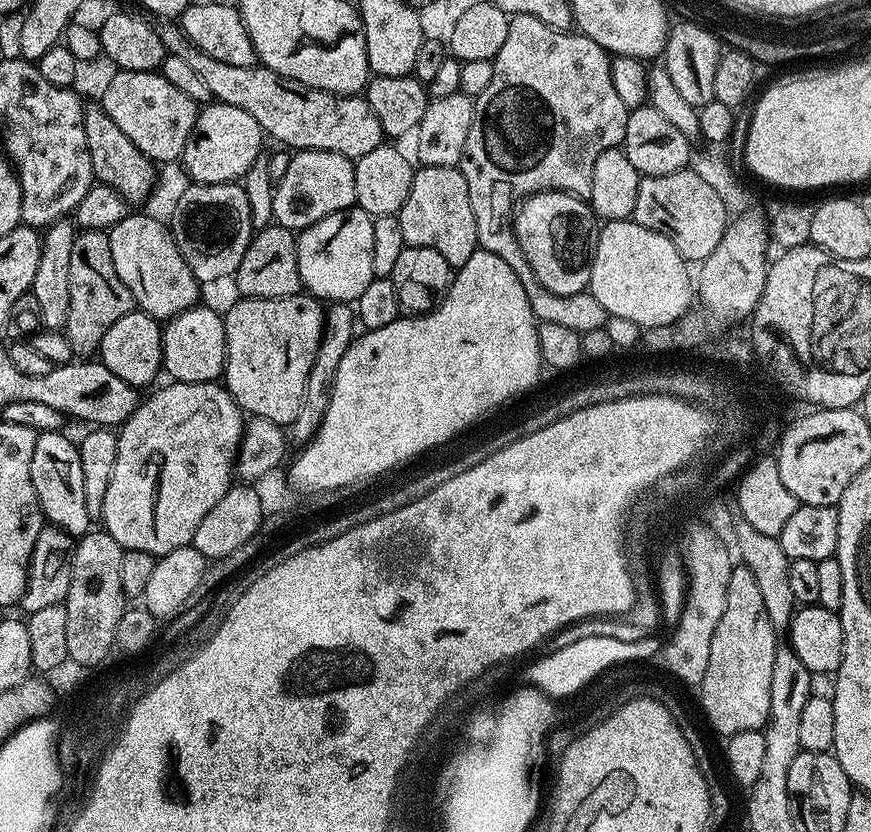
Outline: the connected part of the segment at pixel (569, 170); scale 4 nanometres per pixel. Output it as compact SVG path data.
M518 14L509 19L506 42L502 42L502 50L498 50L492 65L494 66L494 78L490 78L490 86L486 86L486 90L482 90L482 94L475 97L474 122L470 122L470 134L466 137L466 150L462 150L462 158L458 165L460 172L466 178L466 190L470 190L470 210L474 210L476 243L483 251L498 254L498 258L502 258L502 262L506 262L506 266L510 266L510 270L514 270L514 274L518 274L518 282L522 282L522 290L526 290L526 302L530 302L530 310L540 324L554 322L557 326L566 326L578 333L603 328L605 322L608 321L609 314L602 306L602 302L598 302L598 298L592 296L591 291L585 290L576 296L559 296L546 290L542 286L542 282L538 282L538 278L534 278L534 270L530 270L530 266L516 241L516 233L512 231L514 215L512 196L523 198L533 196L536 192L568 192L572 196L588 197L590 186L594 186L594 162L598 162L598 154L611 148L621 147L626 138L626 122L630 109L623 104L622 99L618 98L617 91L614 90L610 54L602 46L598 46L598 42L594 42L594 38L586 38L582 33L575 30L567 32L554 30L550 26L546 26L546 22L538 22L538 18L534 18L530 14Z

